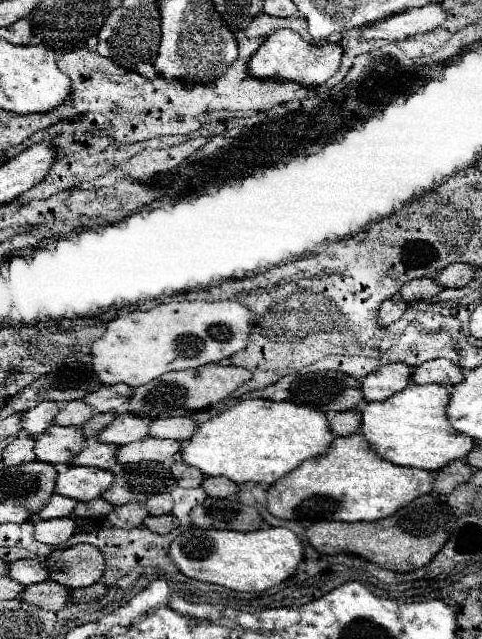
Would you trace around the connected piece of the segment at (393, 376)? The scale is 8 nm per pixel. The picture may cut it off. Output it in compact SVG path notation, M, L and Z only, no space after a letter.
M388 364L370 372L362 380L362 394L366 402L382 402L410 384L410 366Z

